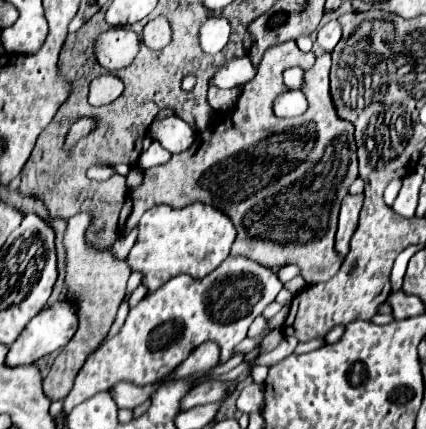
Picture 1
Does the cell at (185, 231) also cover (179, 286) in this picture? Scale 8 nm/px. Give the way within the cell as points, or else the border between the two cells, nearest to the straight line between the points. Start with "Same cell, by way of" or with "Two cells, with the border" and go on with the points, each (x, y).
Two cells, with the border (148, 292), (154, 292), (175, 276), (189, 275), (193, 278), (204, 278), (207, 274), (213, 272), (215, 268), (218, 268), (230, 255)

